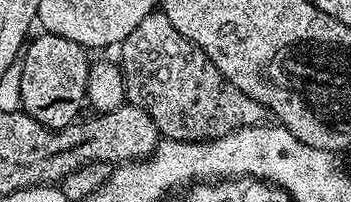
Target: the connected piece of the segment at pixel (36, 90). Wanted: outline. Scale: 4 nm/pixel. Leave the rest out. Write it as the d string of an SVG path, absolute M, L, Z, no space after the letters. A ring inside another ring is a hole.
M42 32L40 36L34 36L26 44L20 58L23 79L19 79L19 105L27 115L31 115L31 119L49 129L62 129L74 124L82 116L81 108L86 108L85 92L91 58L83 46L71 43L71 39L63 39L63 35Z

